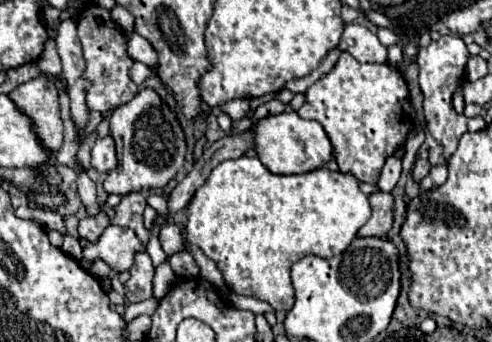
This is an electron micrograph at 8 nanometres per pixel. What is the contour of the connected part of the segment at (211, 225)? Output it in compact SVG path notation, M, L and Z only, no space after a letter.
M256 156L226 160L212 170L204 186L196 190L192 202L188 204L186 240L202 248L202 252L216 262L224 282L234 294L252 296L268 302L274 310L288 312L294 302L290 266L306 254L320 258L342 254L356 238L356 232L368 222L372 210L368 196L360 190L358 184L360 182L352 174L332 172L328 168L320 168L308 174L280 176L270 174L270 170Z

